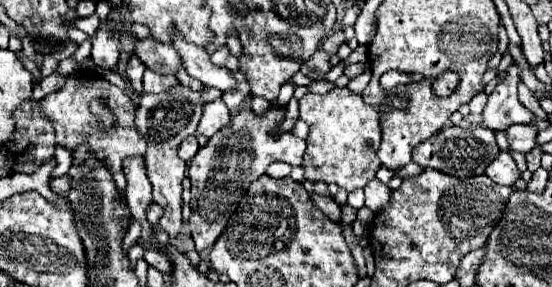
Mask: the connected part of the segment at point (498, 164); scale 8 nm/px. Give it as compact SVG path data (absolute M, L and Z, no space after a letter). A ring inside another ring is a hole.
M500 152L486 168L486 176L492 178L492 182L496 184L514 186L514 182L520 178L520 170L508 152Z

